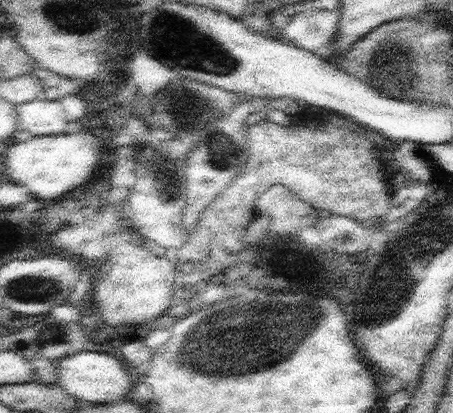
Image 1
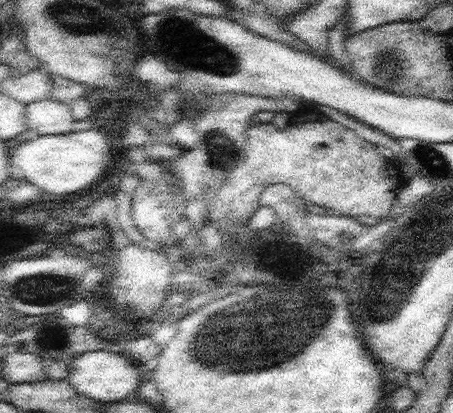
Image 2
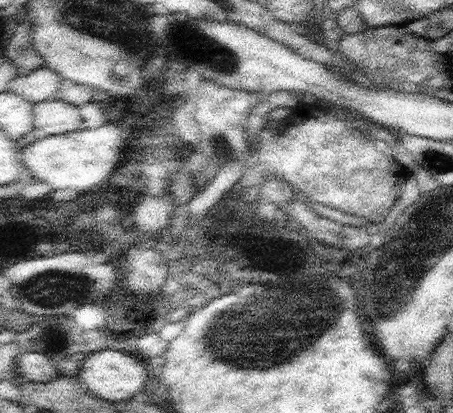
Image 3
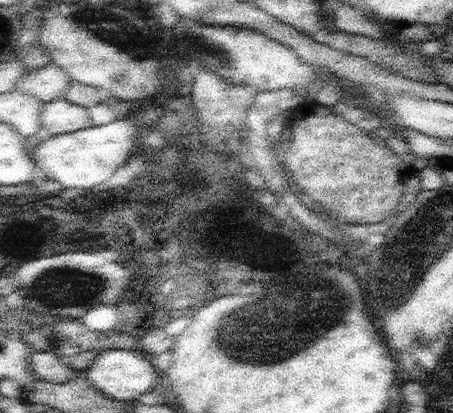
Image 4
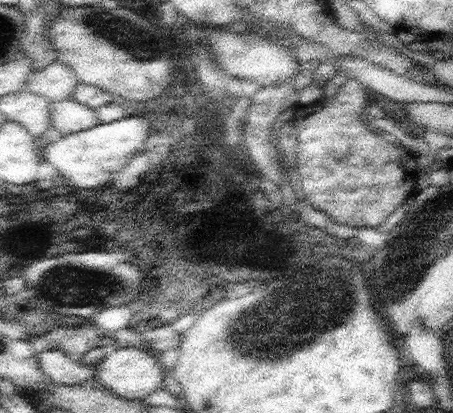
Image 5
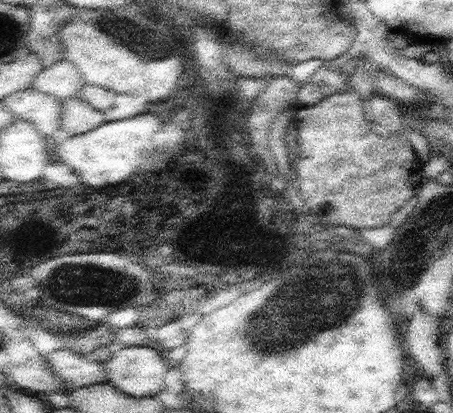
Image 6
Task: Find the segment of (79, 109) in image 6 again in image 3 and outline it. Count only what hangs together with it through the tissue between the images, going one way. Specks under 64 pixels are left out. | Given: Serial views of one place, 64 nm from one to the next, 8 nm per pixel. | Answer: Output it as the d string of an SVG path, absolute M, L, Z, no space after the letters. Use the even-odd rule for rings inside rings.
M65 100L41 102L35 108L35 126L33 126L33 142L43 140L47 136L57 136L65 132L75 132L85 128L85 122L79 114L79 106L73 106Z

